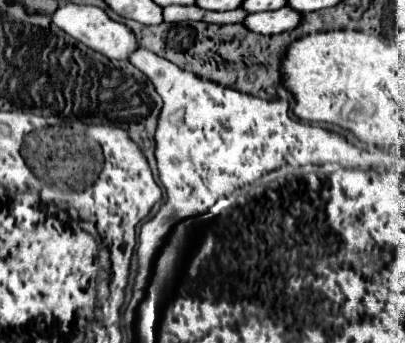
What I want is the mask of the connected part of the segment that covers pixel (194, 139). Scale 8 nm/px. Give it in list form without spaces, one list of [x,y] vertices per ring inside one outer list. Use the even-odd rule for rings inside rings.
[[[145,48],[135,50],[129,56],[129,62],[151,78],[159,96],[163,98],[163,110],[155,134],[155,158],[159,178],[167,190],[167,202],[161,206],[155,218],[141,226],[139,238],[145,238],[145,230],[171,230],[185,218],[205,214],[219,198],[233,194],[237,188],[243,188],[237,180],[237,172],[249,178],[259,178],[261,174],[279,170],[283,166],[323,166],[325,162],[361,166],[361,162],[373,162],[373,154],[351,144],[349,150],[335,150],[335,144],[339,144],[339,134],[323,130],[321,126],[291,120],[289,106],[283,100],[261,100],[197,78],[195,74],[177,68],[173,62]],[[233,172],[235,178],[231,178]]]

